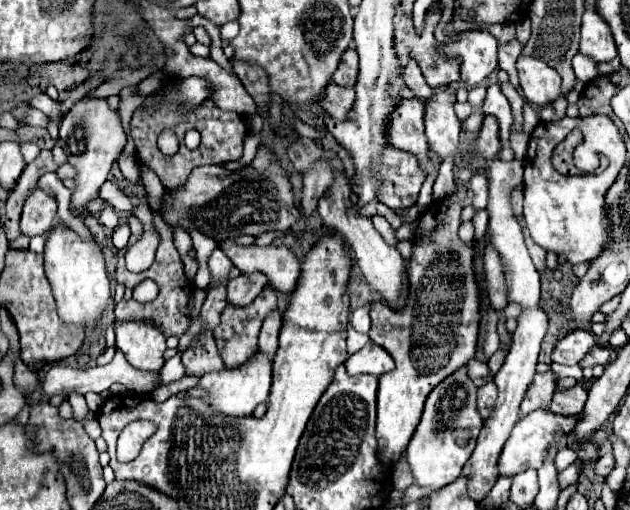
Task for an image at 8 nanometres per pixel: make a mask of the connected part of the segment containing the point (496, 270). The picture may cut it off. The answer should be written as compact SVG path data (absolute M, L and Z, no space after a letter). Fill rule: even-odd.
M487 245L484 249L483 261L489 300L494 308L502 311L508 305L506 283L504 282L504 267L496 250L490 245Z

